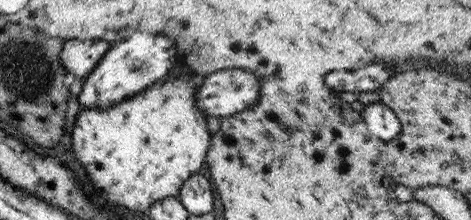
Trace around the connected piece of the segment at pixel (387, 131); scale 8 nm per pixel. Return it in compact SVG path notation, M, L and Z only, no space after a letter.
M379 103L366 104L361 112L366 130L386 143L400 134L398 118L391 109Z

